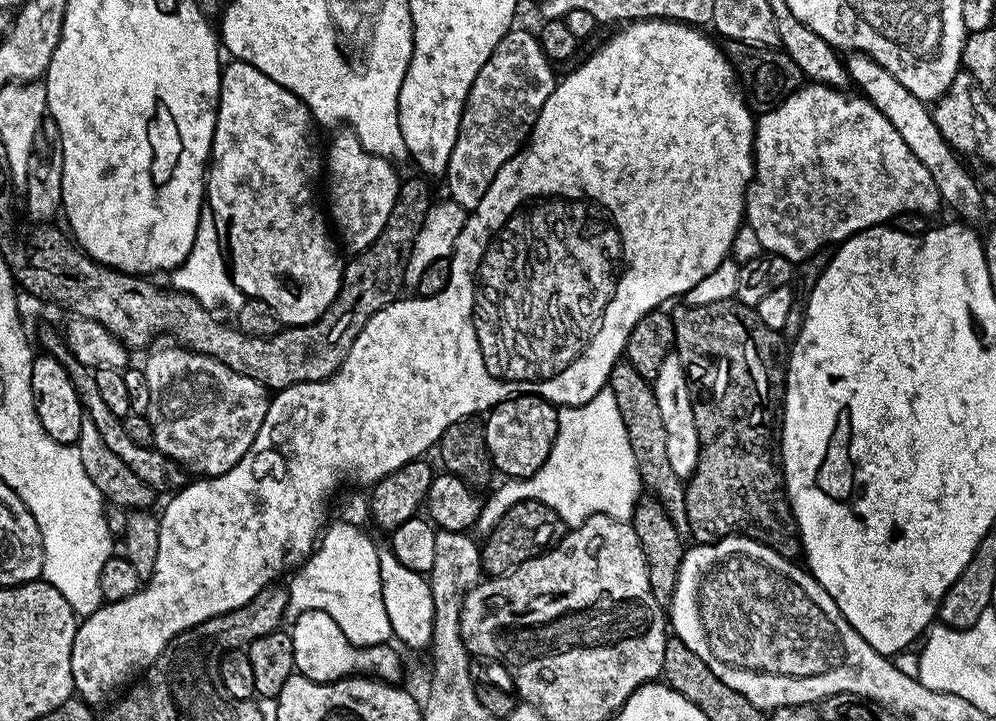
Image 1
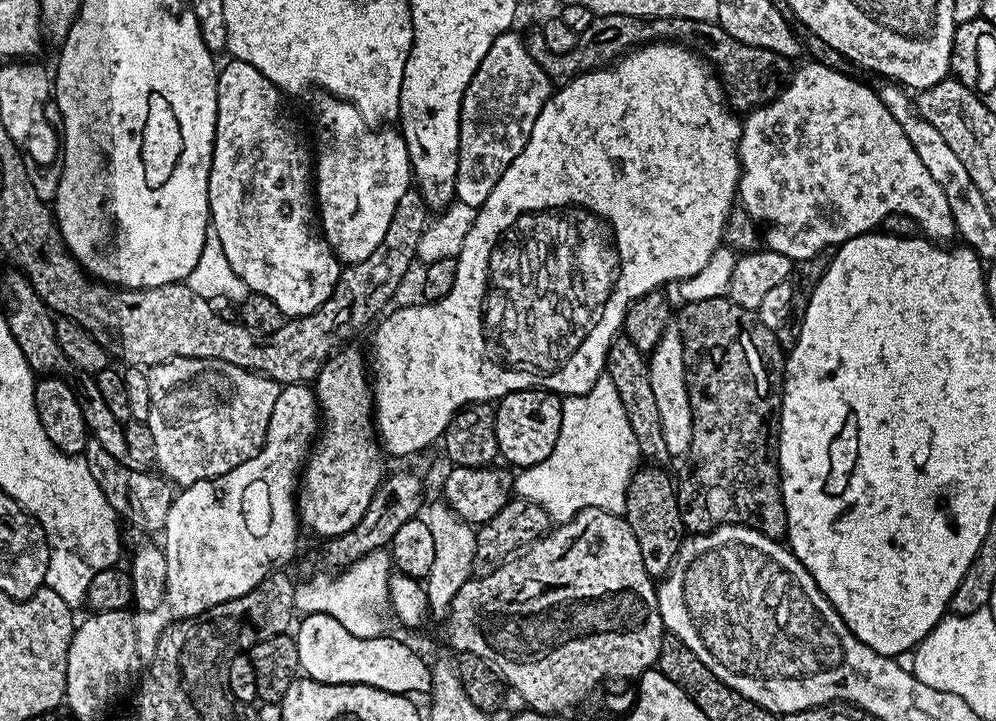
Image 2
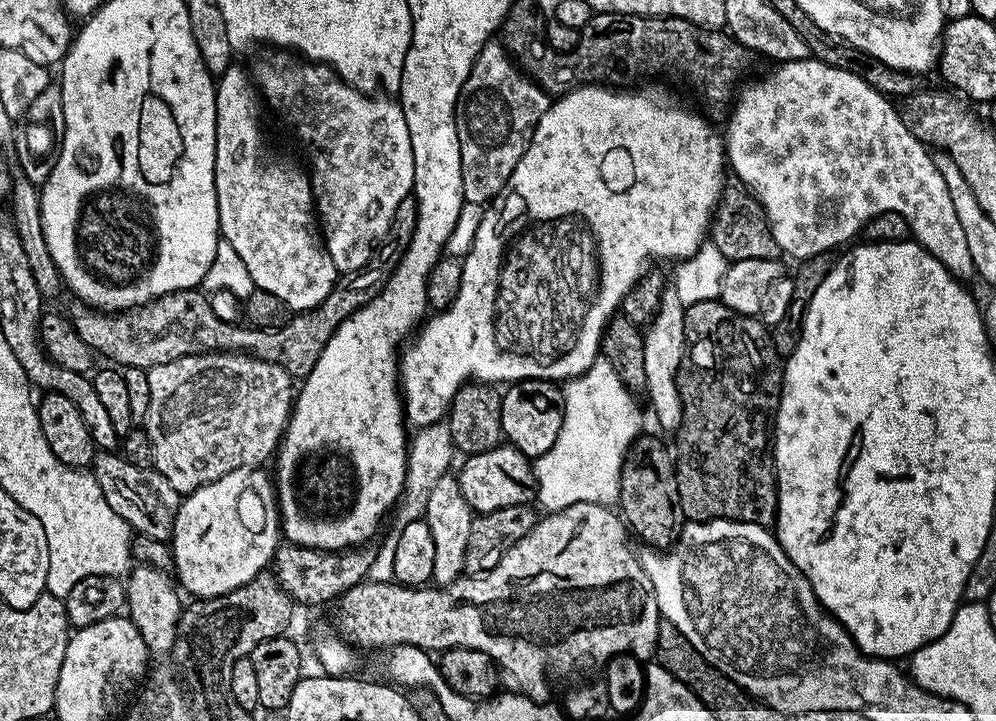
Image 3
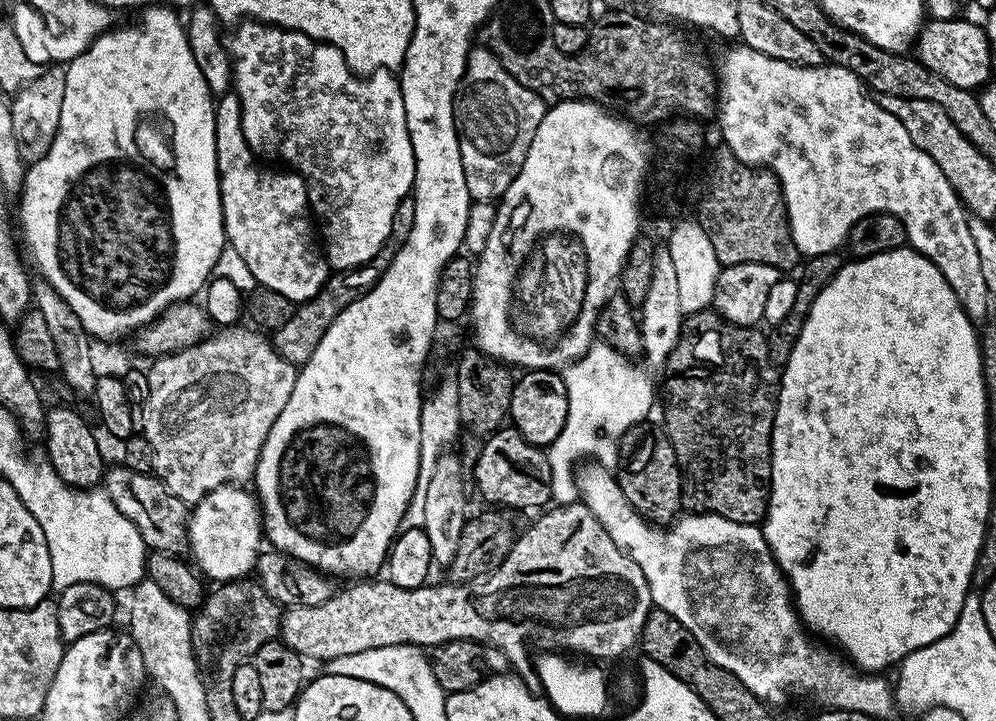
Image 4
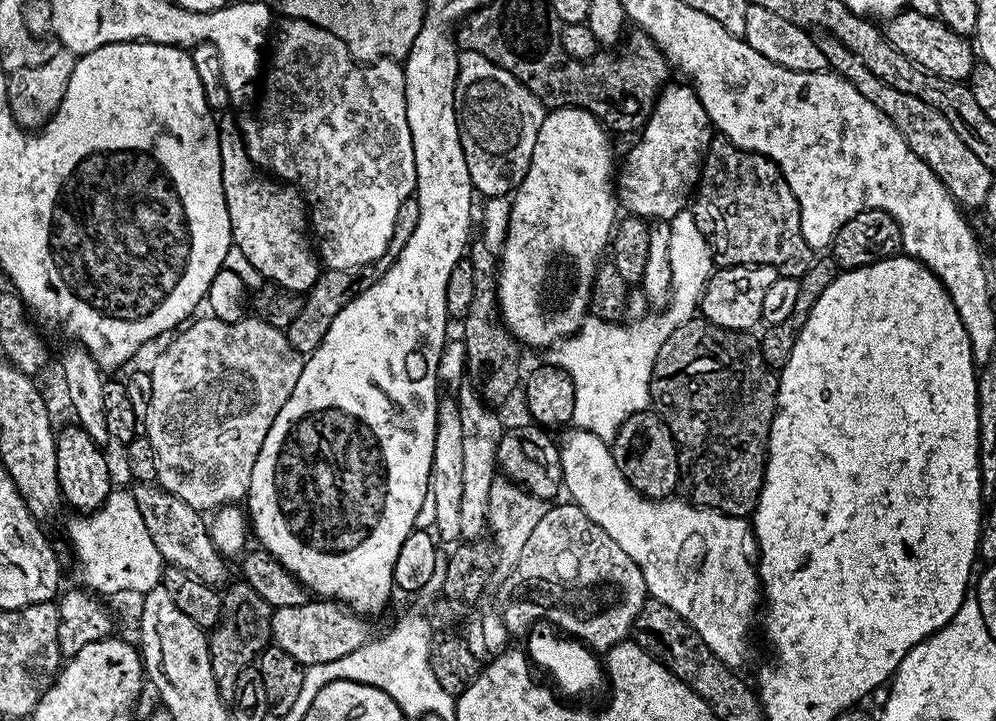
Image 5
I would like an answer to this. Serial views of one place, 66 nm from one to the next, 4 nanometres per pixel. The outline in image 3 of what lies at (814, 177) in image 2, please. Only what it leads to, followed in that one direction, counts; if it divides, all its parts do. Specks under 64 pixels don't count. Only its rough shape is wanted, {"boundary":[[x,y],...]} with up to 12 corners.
{"boundary":[[848,68],[739,89],[726,160],[797,261],[897,212],[976,276],[933,153]]}

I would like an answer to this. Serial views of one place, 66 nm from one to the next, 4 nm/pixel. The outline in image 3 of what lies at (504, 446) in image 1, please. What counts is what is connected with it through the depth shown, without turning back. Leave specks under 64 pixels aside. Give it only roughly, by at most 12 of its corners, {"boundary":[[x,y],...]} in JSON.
{"boundary":[[555,380],[503,389],[503,439],[522,455],[546,454],[564,421]]}

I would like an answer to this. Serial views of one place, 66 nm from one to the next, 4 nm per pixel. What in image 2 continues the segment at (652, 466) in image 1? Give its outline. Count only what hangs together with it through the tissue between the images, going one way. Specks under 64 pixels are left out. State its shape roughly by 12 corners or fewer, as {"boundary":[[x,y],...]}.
{"boundary":[[612,341],[606,374],[645,461],[670,457],[650,386],[648,356]]}

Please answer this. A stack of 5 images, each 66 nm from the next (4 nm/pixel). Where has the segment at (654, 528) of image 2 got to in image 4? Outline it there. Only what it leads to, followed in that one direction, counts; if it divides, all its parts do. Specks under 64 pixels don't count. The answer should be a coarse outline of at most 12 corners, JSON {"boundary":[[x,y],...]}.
{"boundary":[[663,427],[620,440],[617,480],[645,520],[681,513],[683,484]]}

